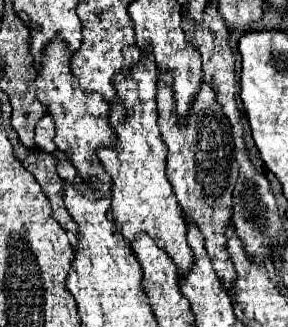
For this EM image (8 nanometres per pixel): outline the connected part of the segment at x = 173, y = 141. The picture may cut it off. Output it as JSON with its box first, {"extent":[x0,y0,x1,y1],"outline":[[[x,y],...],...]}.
{"extent":[157,76,237,290],"outline":[[[159,76],[157,82],[157,112],[159,112],[159,130],[161,138],[169,148],[167,154],[167,180],[173,186],[177,202],[183,210],[185,220],[195,222],[205,238],[205,248],[213,262],[213,268],[229,290],[235,286],[235,268],[227,254],[227,226],[231,224],[231,192],[237,180],[237,164],[235,164],[235,146],[231,128],[223,110],[215,100],[215,92],[203,82],[199,90],[199,100],[193,104],[191,120],[187,120],[187,128],[179,128],[175,120],[175,102],[171,100],[171,88],[167,88],[167,80]]]}

